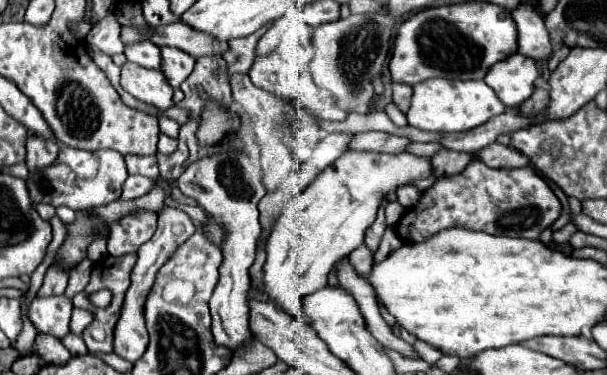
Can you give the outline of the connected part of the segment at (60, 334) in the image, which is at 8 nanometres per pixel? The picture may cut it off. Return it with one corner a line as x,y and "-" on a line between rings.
65,295
47,297
47,299
35,297
35,301
31,303
29,315
33,325
37,325
39,331
53,335
57,339
63,339
65,335
71,333
71,327
69,327
71,309
73,309
73,303

